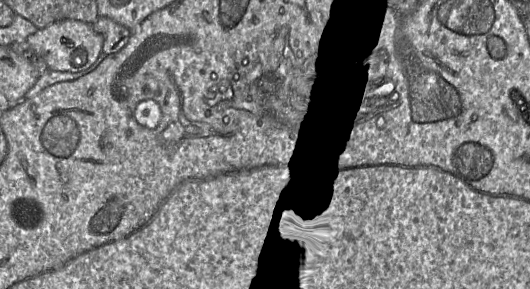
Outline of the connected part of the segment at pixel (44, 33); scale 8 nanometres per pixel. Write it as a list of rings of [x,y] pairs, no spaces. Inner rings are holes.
[[[71,19],[57,21],[45,28],[38,29],[27,37],[26,42],[35,54],[44,59],[48,69],[63,72],[78,72],[90,68],[96,62],[102,52],[104,37],[93,29],[92,24]]]

